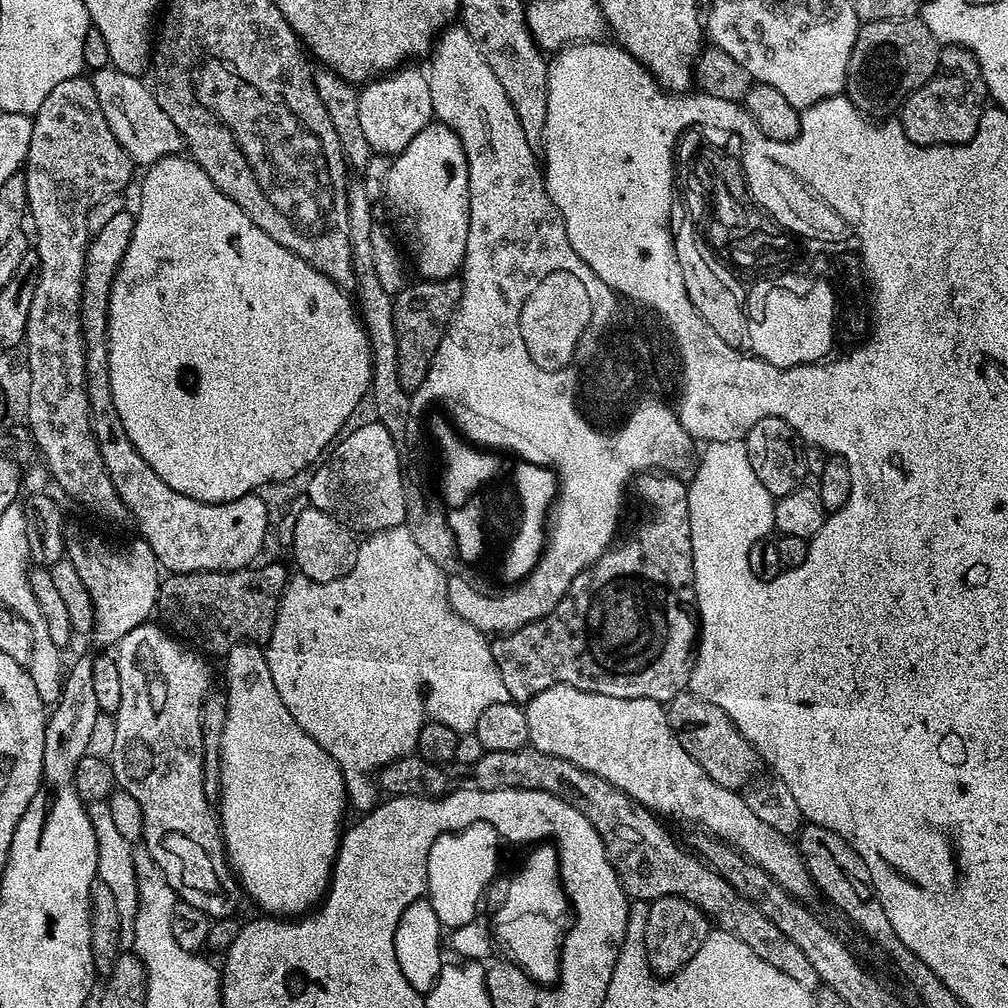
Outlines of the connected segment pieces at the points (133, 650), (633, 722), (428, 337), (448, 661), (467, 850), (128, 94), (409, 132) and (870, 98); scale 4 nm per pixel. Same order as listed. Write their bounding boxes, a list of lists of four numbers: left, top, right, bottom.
[[110,622,242,918],[524,684,817,902],[392,279,462,393],[266,526,508,814],[427,820,500,930],[90,66,185,166],[358,66,433,158],[846,18,941,118]]

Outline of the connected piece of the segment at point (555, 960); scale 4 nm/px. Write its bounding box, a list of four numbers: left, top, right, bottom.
[490,842,570,986]

